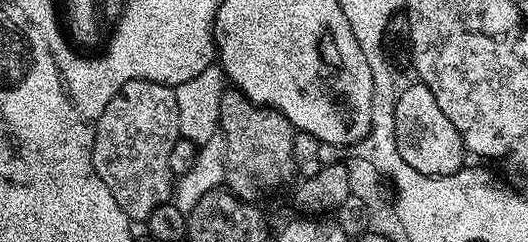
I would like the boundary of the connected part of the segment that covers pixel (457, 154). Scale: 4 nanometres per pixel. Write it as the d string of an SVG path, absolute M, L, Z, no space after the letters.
M413 84L407 89L403 88L396 99L396 147L400 151L400 156L410 166L416 167L416 171L420 171L420 175L447 177L458 173L468 160L468 154L460 139L460 131L456 131L456 127L452 127L448 115L444 115L444 111L440 111L440 106L436 104L436 95L432 95L432 91L428 91L428 87L424 84Z

